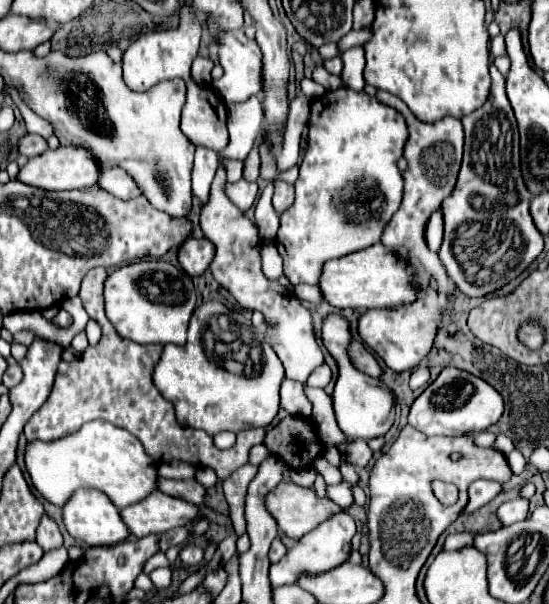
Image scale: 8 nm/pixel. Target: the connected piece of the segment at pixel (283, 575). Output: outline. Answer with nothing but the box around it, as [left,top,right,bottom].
[269,512,355,586]

